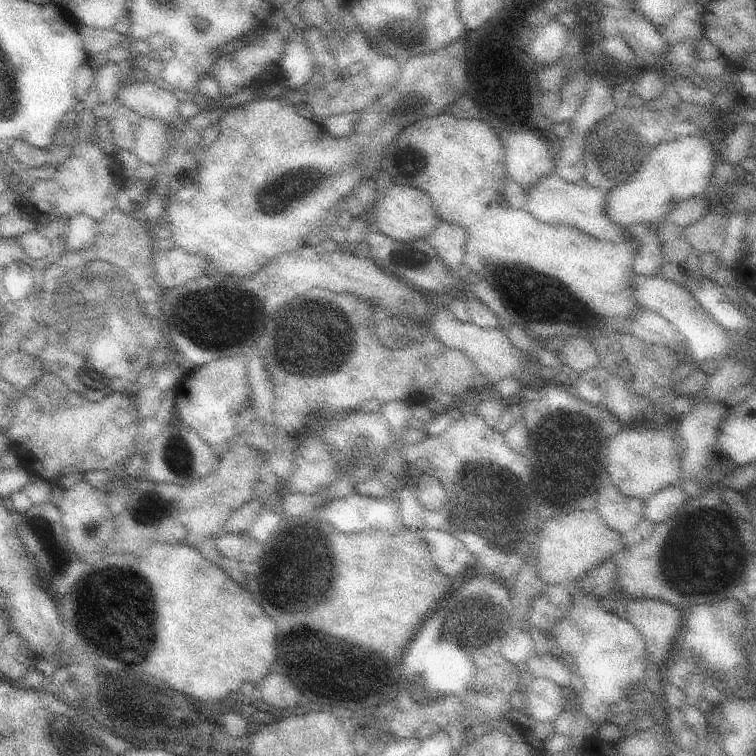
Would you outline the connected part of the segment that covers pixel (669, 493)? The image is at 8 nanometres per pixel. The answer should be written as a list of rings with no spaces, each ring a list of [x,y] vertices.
[[[663,486],[655,490],[643,504],[643,516],[655,526],[671,520],[671,516],[687,502],[687,494],[679,486]]]

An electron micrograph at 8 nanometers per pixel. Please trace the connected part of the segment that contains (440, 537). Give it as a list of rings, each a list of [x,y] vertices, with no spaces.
[[[425,528],[419,530],[419,536],[425,540],[435,566],[445,576],[457,576],[463,574],[467,568],[477,568],[475,558],[463,548],[463,544],[459,544],[459,540],[455,540],[447,532],[437,528]]]

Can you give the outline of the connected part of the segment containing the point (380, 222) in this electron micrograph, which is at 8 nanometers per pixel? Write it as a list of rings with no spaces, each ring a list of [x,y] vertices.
[[[385,184],[379,200],[375,204],[373,210],[373,228],[377,228],[383,236],[395,240],[395,242],[417,242],[423,240],[427,236],[433,234],[433,230],[439,226],[439,218],[437,212],[433,210],[433,204],[429,200],[429,196],[419,190],[419,188],[411,188],[411,186],[389,186]]]

